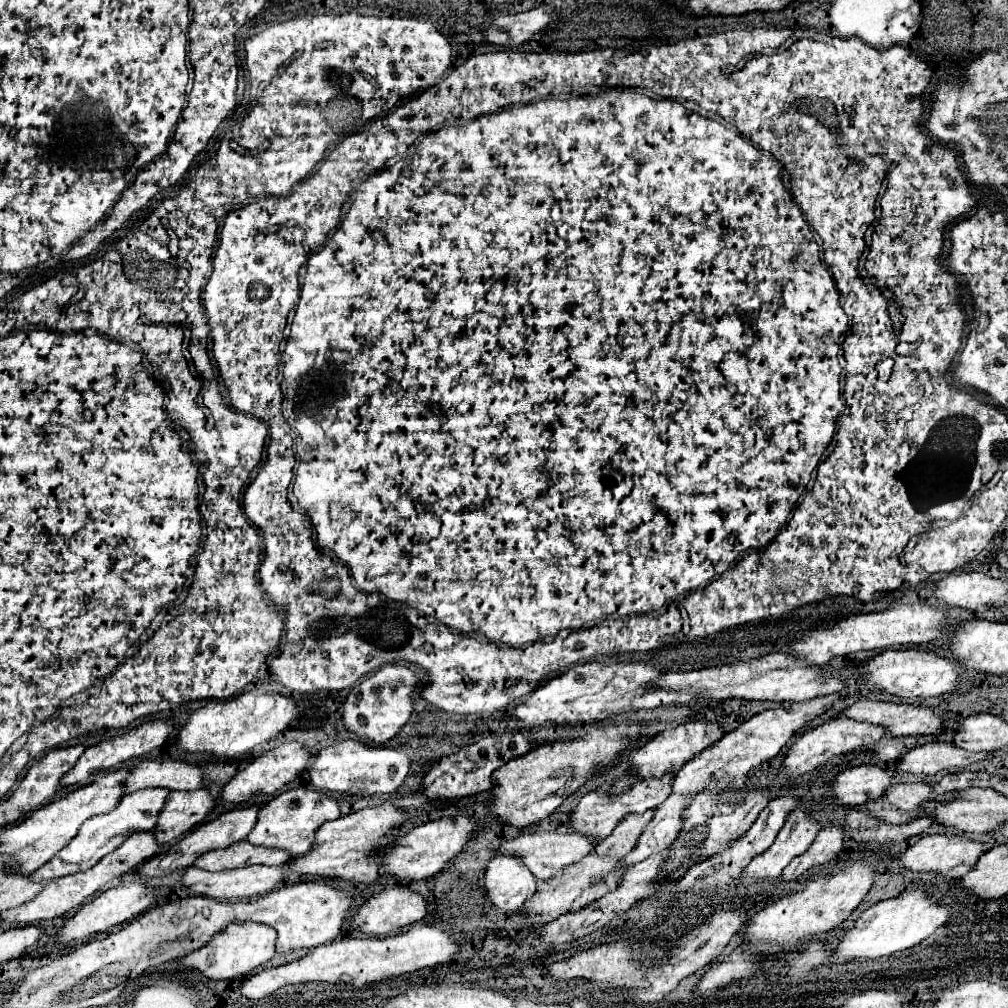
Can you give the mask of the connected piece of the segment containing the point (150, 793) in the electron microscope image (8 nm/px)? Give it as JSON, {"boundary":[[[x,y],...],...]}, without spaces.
{"boundary":[[[145,788],[145,790],[137,790],[137,792],[123,796],[119,806],[113,812],[91,818],[89,822],[85,822],[85,826],[81,826],[81,830],[69,842],[69,846],[65,846],[61,852],[57,852],[45,866],[35,870],[31,878],[53,880],[53,878],[59,878],[59,876],[65,876],[65,874],[75,874],[75,872],[93,868],[103,856],[107,856],[109,852],[119,848],[133,832],[151,830],[155,826],[157,818],[159,818],[161,808],[165,806],[169,794],[171,794],[171,790],[165,790],[165,788]]]}

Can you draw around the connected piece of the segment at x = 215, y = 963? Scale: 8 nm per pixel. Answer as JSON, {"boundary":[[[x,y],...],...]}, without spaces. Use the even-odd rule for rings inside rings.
{"boundary":[[[231,922],[211,938],[203,948],[193,950],[189,956],[183,958],[183,966],[201,970],[207,978],[215,980],[235,980],[235,978],[245,978],[251,974],[253,968],[269,962],[275,956],[275,942],[277,942],[277,930],[273,930],[267,924],[261,922]]]}

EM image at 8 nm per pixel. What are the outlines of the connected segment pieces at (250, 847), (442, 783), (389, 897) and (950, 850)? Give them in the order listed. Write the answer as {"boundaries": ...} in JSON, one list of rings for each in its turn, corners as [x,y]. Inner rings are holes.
{"boundaries":[[[[241,840],[233,846],[227,846],[221,850],[211,850],[209,854],[203,854],[195,862],[195,866],[201,866],[211,872],[219,872],[219,870],[229,870],[229,868],[241,868],[247,864],[285,866],[289,862],[289,858],[291,858],[291,854],[287,850],[255,846],[247,840]]],[[[523,732],[519,734],[509,734],[509,736],[487,736],[471,746],[461,748],[457,754],[443,756],[423,778],[423,794],[429,796],[429,800],[435,798],[463,798],[463,796],[473,796],[479,792],[485,792],[495,786],[493,782],[493,772],[507,764],[513,758],[525,756],[533,748],[533,742],[527,740]]],[[[395,886],[373,894],[353,916],[351,926],[369,936],[387,936],[423,920],[425,914],[427,902],[419,892]]],[[[939,832],[939,834],[927,834],[919,842],[915,842],[903,856],[901,856],[901,866],[907,870],[915,872],[941,872],[947,878],[961,878],[973,866],[977,864],[979,856],[983,854],[983,844],[969,840],[967,834],[961,832]]]]}

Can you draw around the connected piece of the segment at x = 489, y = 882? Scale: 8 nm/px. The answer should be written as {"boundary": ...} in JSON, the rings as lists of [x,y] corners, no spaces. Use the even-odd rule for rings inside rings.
{"boundary":[[[495,856],[487,864],[483,888],[491,902],[509,914],[537,892],[537,878],[523,864],[521,856]]]}

